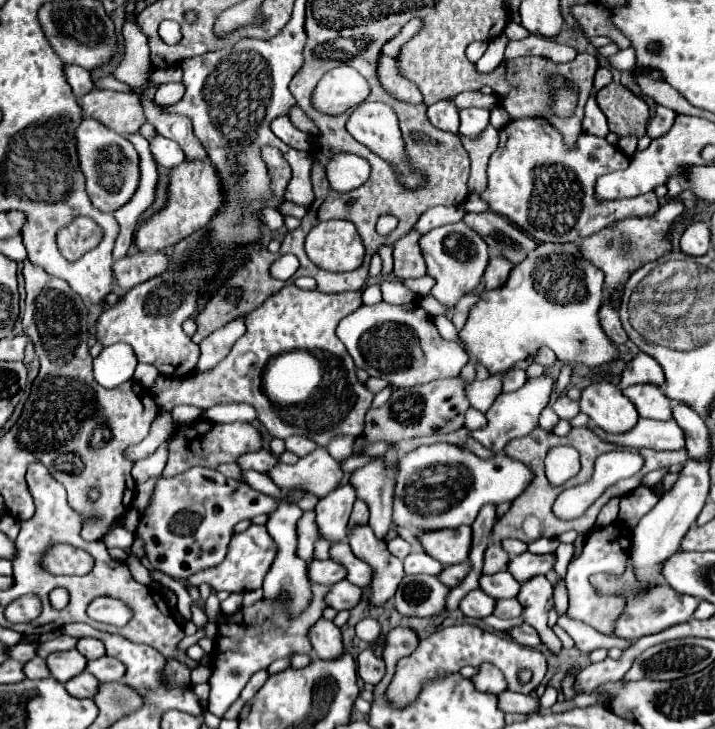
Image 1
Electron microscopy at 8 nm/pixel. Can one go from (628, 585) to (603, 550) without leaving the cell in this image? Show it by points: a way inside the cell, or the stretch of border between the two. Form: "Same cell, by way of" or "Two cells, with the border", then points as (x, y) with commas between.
Two cells, with the border (590, 579), (593, 575), (601, 573), (612, 575), (616, 578), (622, 577), (627, 568), (627, 563), (629, 563)

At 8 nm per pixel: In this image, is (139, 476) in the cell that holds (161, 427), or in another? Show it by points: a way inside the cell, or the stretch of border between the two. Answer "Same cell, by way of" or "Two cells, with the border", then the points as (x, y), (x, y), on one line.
Two cells, with the border (133, 463), (136, 463), (138, 460), (141, 460), (142, 458), (147, 458), (148, 456), (154, 454), (154, 452), (167, 439), (169, 439)

